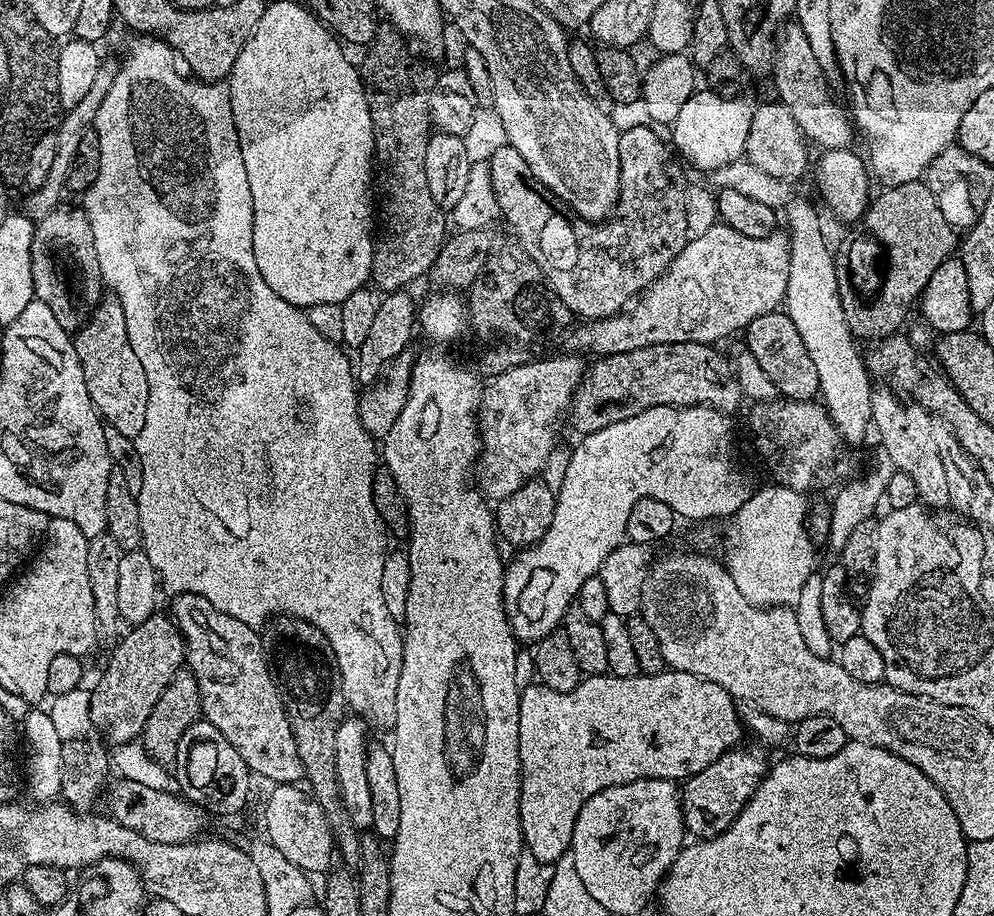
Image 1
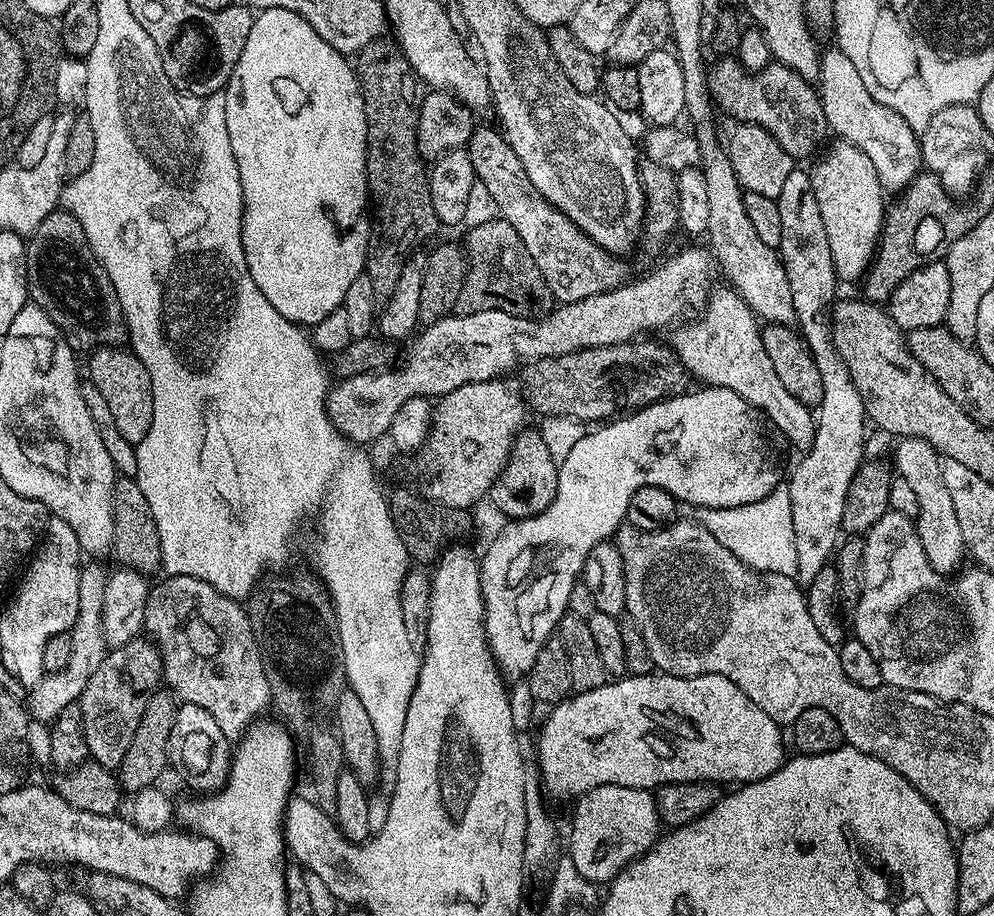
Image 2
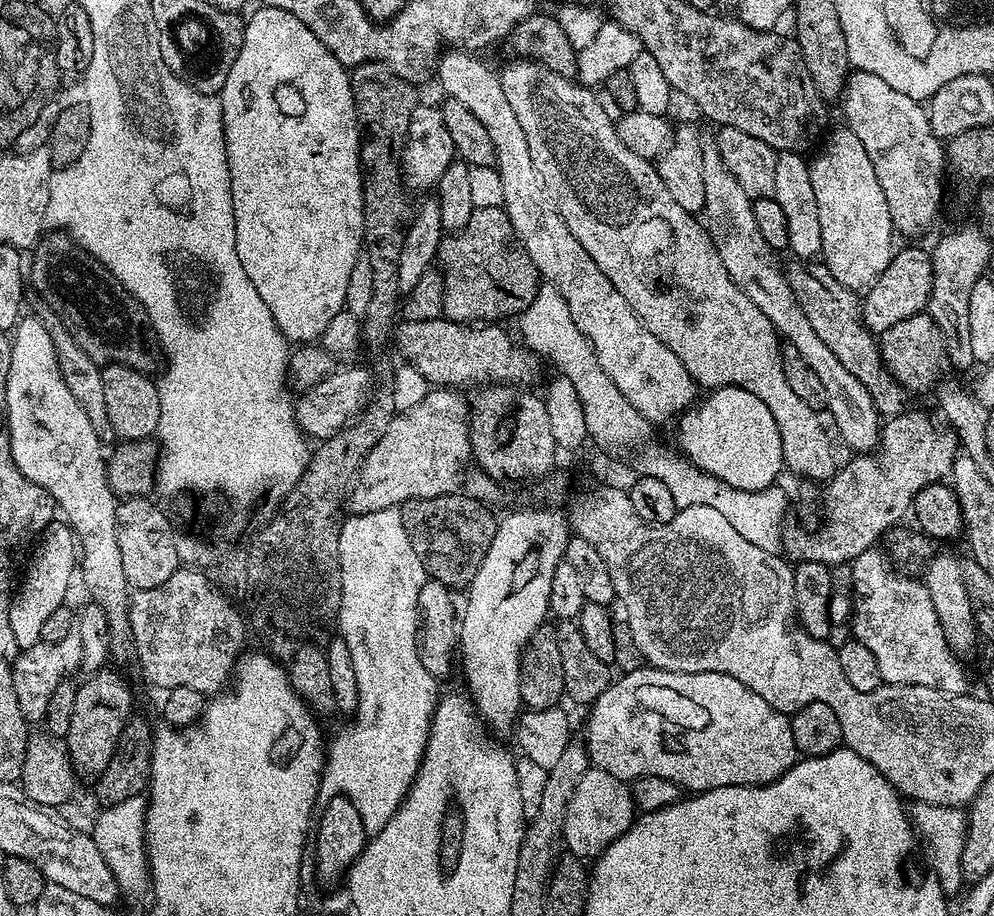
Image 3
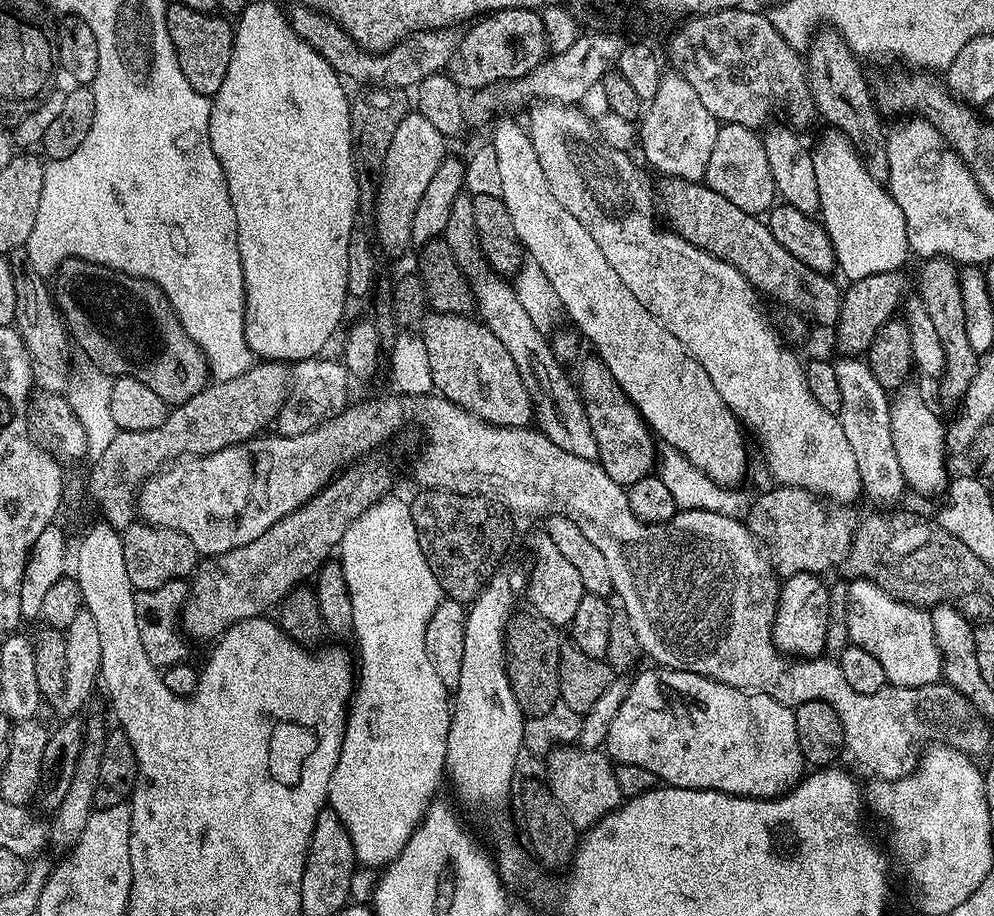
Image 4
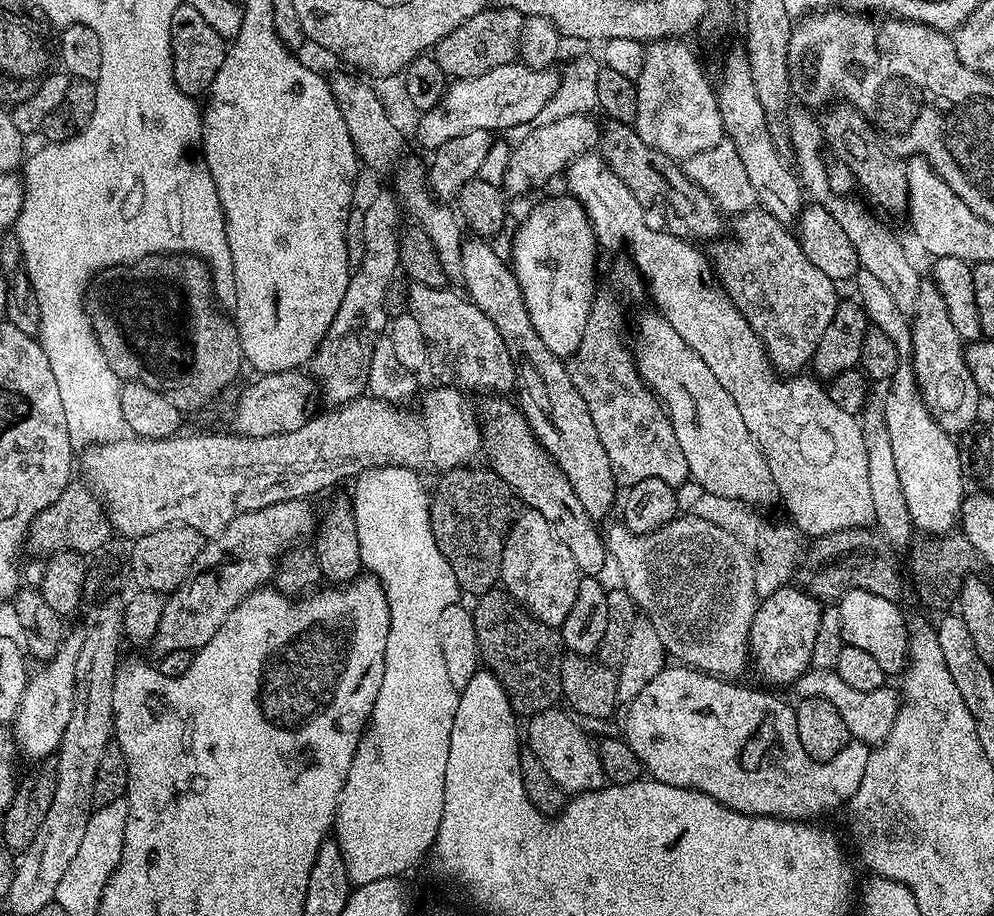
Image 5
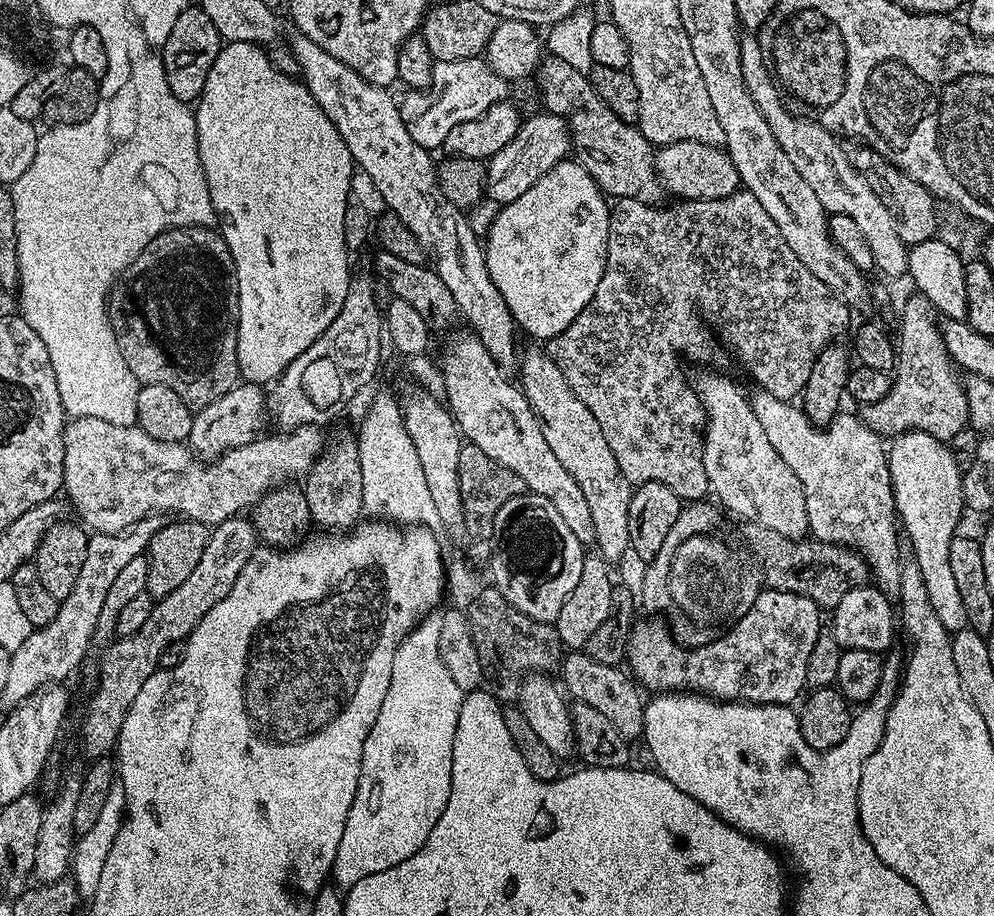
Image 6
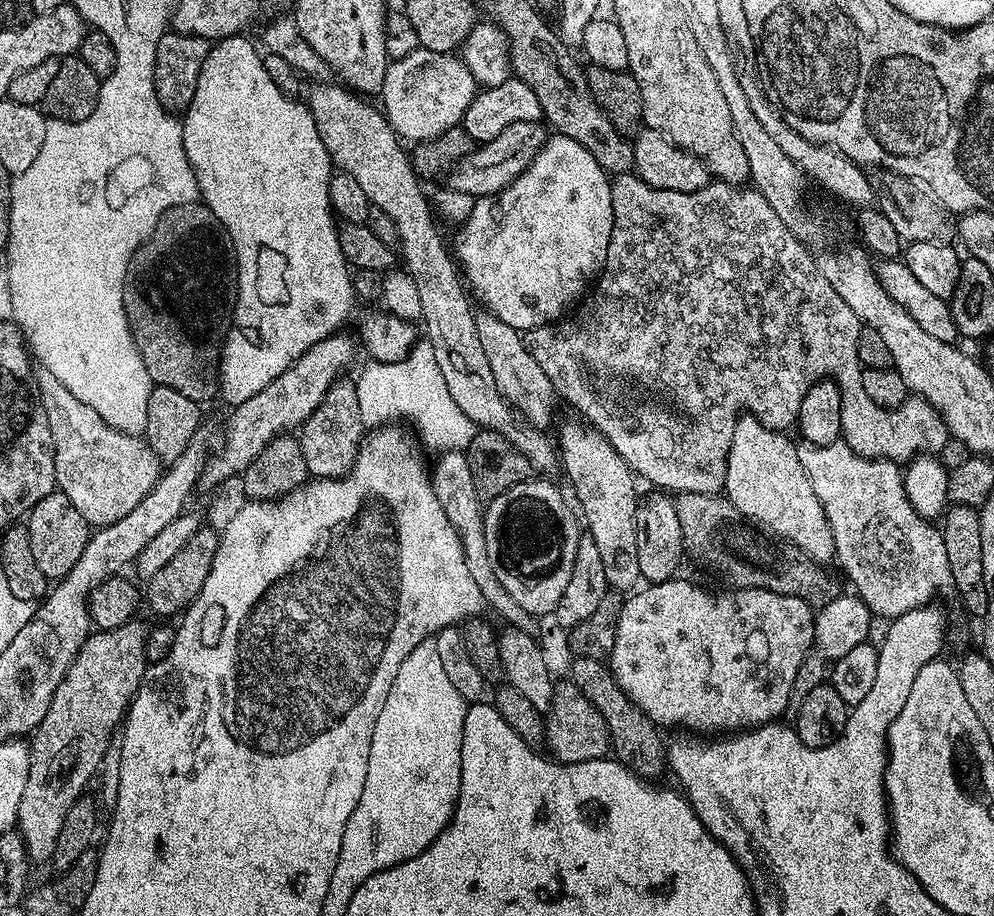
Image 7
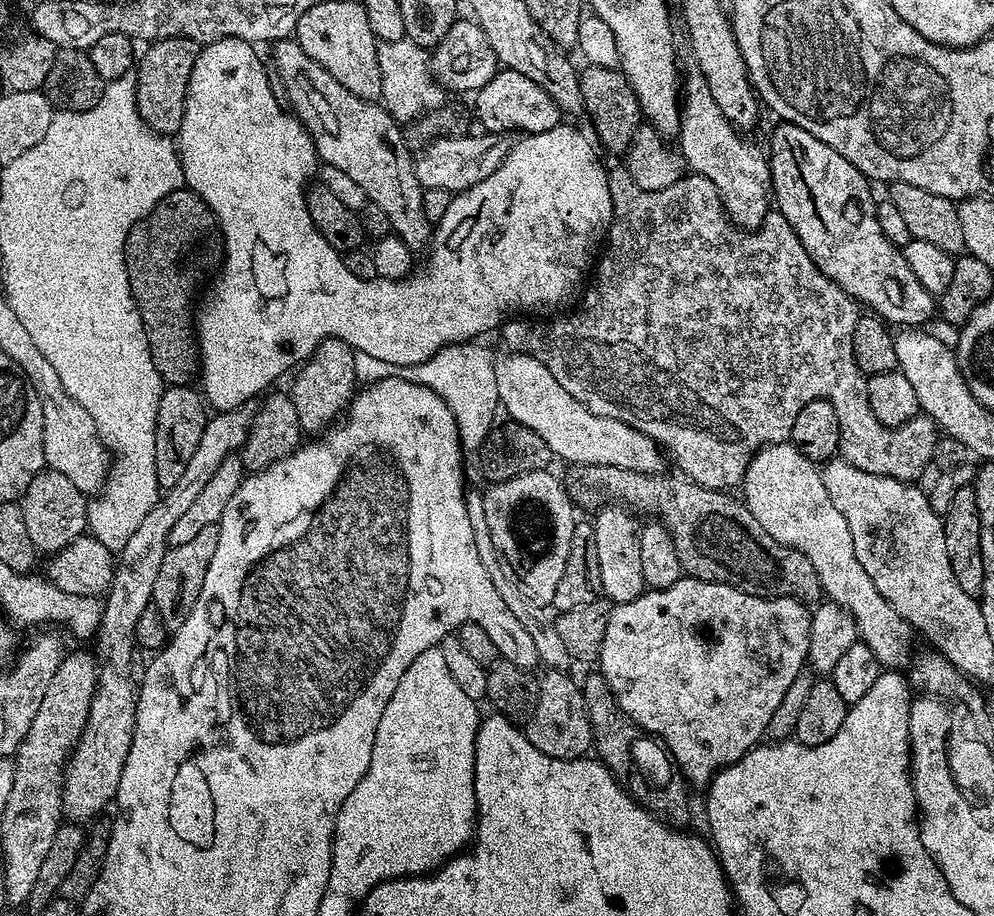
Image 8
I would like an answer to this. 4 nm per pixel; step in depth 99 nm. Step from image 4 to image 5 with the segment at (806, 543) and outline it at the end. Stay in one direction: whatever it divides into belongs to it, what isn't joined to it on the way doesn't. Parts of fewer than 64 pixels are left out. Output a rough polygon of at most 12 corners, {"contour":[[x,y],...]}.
{"contour":[[701,491],[691,513],[762,548],[759,599],[785,587],[803,559],[790,522],[764,520],[744,500]]}

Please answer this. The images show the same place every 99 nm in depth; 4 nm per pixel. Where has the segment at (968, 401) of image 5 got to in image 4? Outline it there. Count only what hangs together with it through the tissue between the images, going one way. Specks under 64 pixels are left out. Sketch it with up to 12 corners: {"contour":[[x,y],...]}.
{"contour":[[923,264],[918,297],[945,350],[944,392],[959,401],[977,352],[966,338],[960,268]]}

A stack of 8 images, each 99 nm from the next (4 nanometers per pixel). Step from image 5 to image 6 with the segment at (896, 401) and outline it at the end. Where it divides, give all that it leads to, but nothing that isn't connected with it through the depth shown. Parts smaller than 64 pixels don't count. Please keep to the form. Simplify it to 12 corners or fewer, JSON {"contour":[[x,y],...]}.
{"contour":[[902,432],[887,449],[892,497],[930,606],[968,627],[950,570],[965,515],[951,447]]}

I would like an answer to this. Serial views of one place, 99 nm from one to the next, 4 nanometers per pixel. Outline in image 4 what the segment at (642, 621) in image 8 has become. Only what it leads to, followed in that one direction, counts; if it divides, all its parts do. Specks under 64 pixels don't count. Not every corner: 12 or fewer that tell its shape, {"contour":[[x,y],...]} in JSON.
{"contour":[[828,584],[780,585],[772,641],[793,658],[825,655]]}

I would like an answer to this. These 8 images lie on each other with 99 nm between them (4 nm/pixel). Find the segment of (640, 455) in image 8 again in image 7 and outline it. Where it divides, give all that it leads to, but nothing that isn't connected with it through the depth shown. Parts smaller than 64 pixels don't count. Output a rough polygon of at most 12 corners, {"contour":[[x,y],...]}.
{"contour":[[476,312],[500,393],[532,427],[547,429],[558,393],[521,333]]}

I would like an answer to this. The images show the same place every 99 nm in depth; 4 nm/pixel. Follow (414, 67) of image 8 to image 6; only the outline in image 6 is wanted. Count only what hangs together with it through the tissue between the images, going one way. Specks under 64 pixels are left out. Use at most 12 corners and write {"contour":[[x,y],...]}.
{"contour":[[483,59],[437,60],[399,101],[419,146],[501,103],[509,81]]}

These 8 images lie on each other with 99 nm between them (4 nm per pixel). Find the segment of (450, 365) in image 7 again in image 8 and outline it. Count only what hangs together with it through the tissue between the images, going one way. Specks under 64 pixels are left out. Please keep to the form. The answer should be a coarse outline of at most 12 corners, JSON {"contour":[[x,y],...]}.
{"contour":[[295,38],[271,45],[287,107],[413,252],[431,243],[406,136]]}

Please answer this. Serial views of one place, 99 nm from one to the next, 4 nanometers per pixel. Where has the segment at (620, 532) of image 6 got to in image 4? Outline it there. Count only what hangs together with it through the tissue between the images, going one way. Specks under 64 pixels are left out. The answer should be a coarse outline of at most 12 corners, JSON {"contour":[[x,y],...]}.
{"contour":[[471,195],[450,206],[442,239],[479,319],[510,350],[535,427],[597,459],[573,377],[515,287],[488,267]]}

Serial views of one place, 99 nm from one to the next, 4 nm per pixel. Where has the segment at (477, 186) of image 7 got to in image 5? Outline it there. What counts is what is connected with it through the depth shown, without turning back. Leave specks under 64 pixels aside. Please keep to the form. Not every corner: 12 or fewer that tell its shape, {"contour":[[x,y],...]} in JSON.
{"contour":[[584,113],[536,124],[511,147],[503,189],[522,194],[598,145]]}

